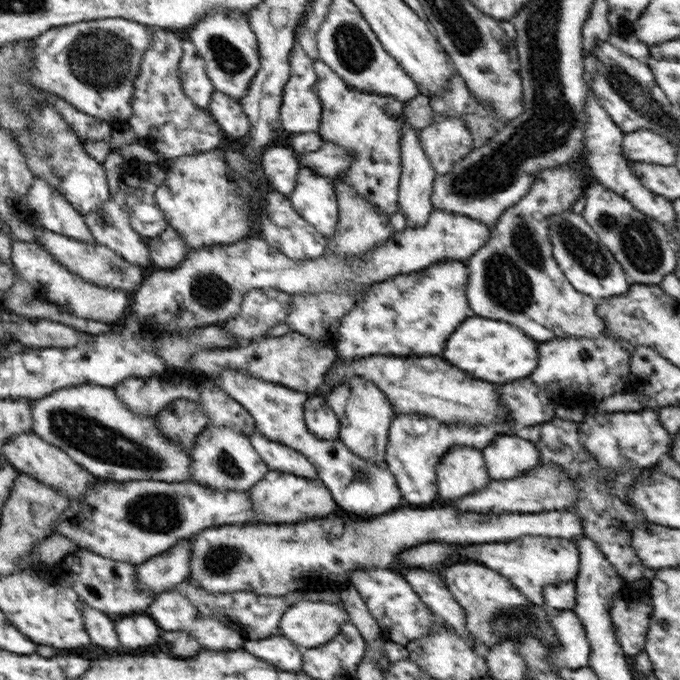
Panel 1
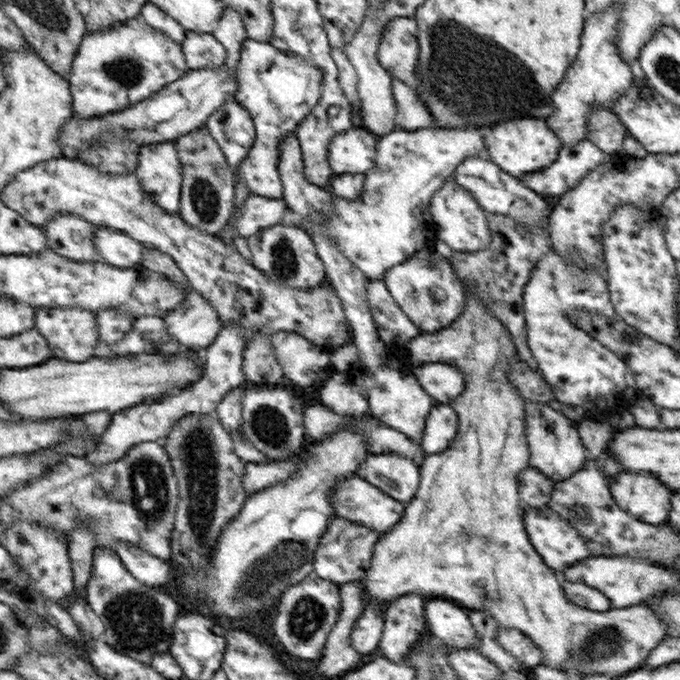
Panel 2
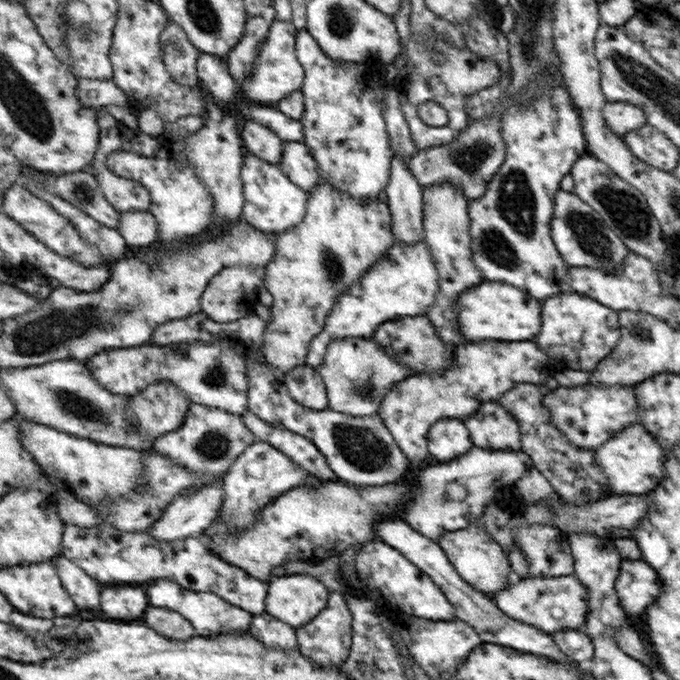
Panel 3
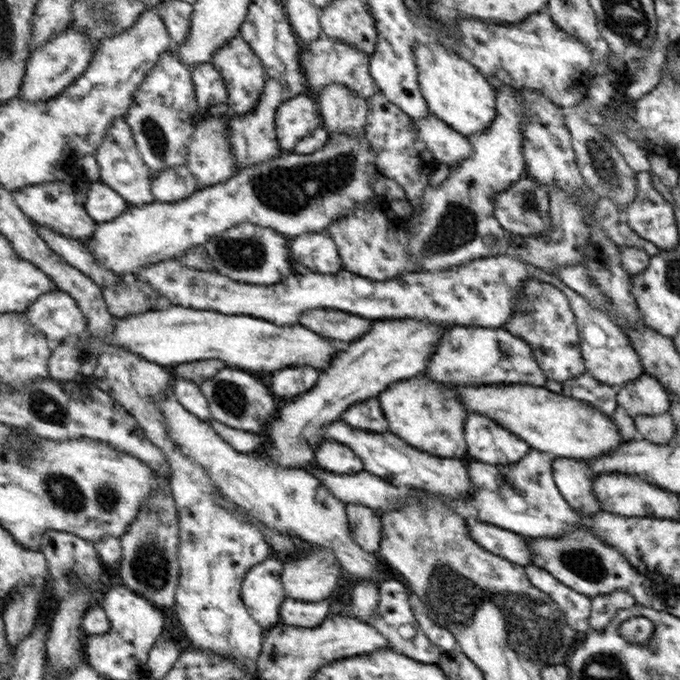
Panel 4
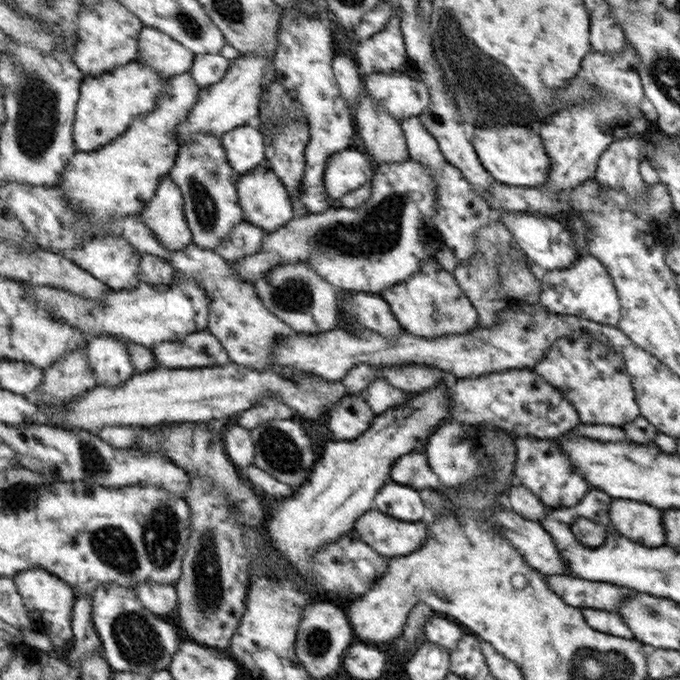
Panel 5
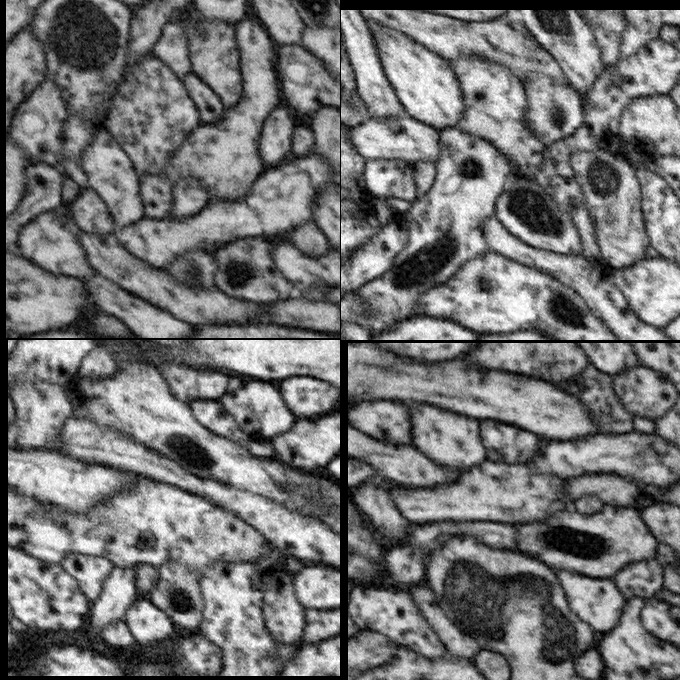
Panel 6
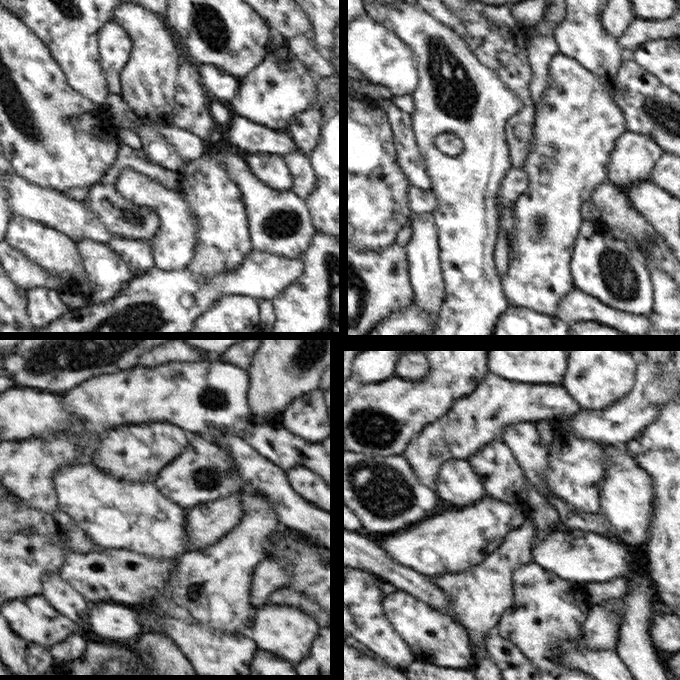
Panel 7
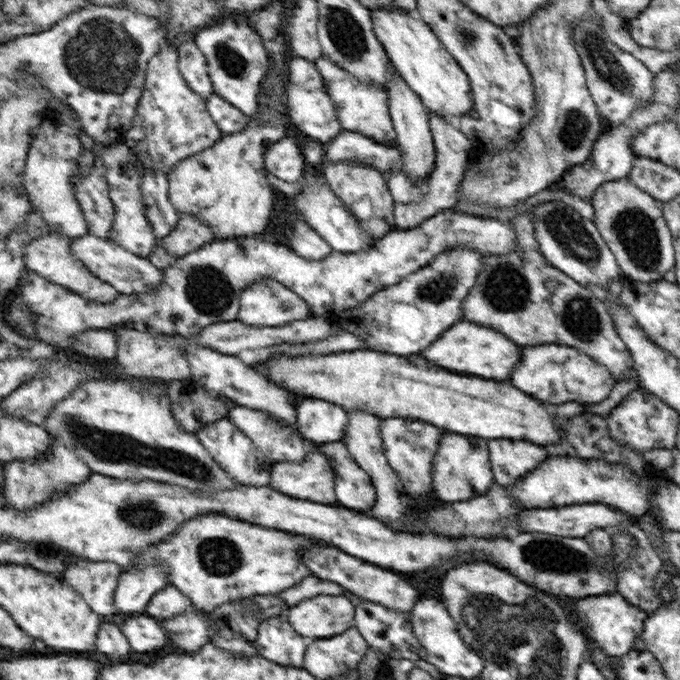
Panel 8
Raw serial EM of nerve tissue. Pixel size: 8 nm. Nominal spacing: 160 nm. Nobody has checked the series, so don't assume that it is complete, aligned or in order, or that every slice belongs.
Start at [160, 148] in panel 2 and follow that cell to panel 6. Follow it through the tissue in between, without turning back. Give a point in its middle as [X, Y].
[111, 173]

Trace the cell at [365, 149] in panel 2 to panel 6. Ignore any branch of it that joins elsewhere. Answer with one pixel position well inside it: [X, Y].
[278, 137]

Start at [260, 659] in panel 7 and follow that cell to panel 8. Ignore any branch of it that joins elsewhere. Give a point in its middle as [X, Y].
[279, 642]

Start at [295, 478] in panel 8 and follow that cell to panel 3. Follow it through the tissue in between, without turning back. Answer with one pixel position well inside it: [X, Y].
[260, 477]

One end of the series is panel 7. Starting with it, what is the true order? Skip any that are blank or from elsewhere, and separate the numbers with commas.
7, 3, 1, 8, 6, 4, 5, 2

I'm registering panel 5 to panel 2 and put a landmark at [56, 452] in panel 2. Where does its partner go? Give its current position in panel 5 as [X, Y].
[63, 474]

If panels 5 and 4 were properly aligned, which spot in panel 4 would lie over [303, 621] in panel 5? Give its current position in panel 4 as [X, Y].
[245, 567]

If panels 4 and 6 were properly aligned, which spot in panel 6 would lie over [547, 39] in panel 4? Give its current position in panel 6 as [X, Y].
[528, 41]

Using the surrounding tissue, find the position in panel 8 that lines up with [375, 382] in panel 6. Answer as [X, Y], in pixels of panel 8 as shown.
[387, 399]

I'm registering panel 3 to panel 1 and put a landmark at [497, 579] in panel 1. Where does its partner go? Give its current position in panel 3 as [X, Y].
[488, 545]

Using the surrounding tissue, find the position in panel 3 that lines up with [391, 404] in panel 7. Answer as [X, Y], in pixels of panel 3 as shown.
[377, 360]

